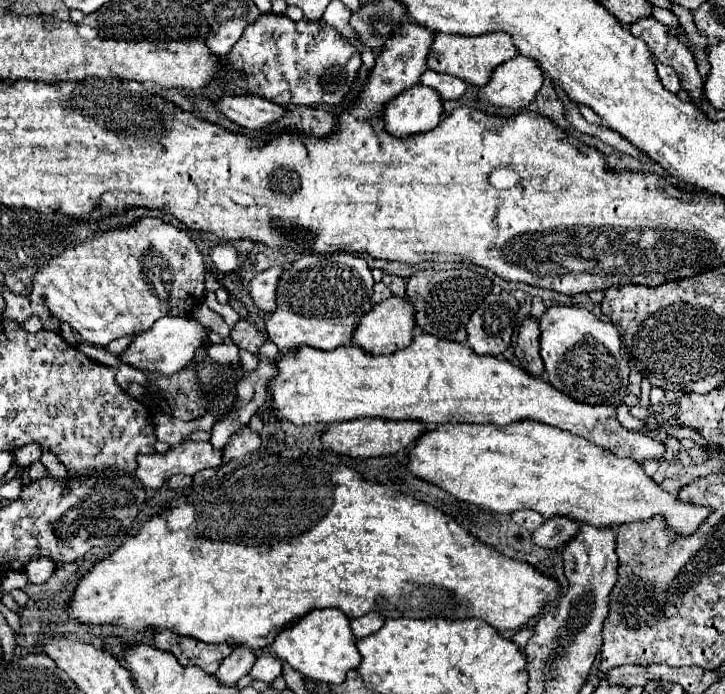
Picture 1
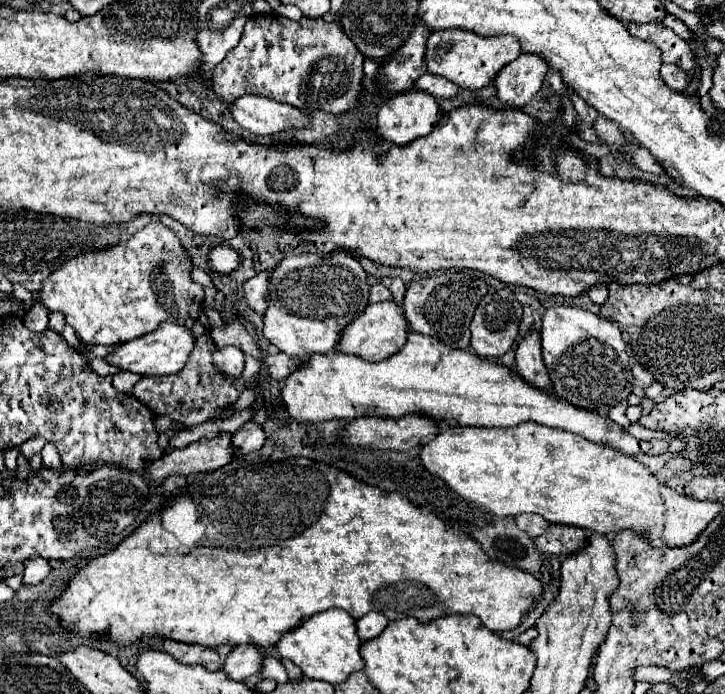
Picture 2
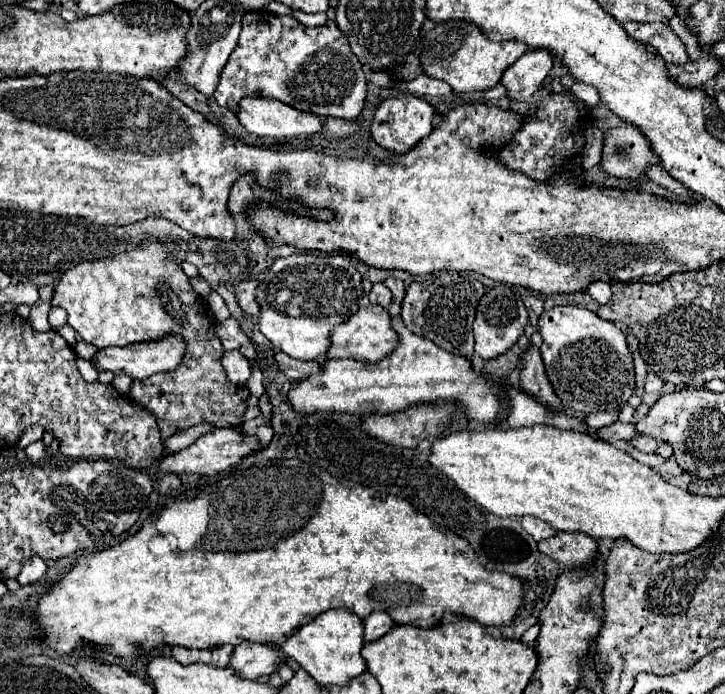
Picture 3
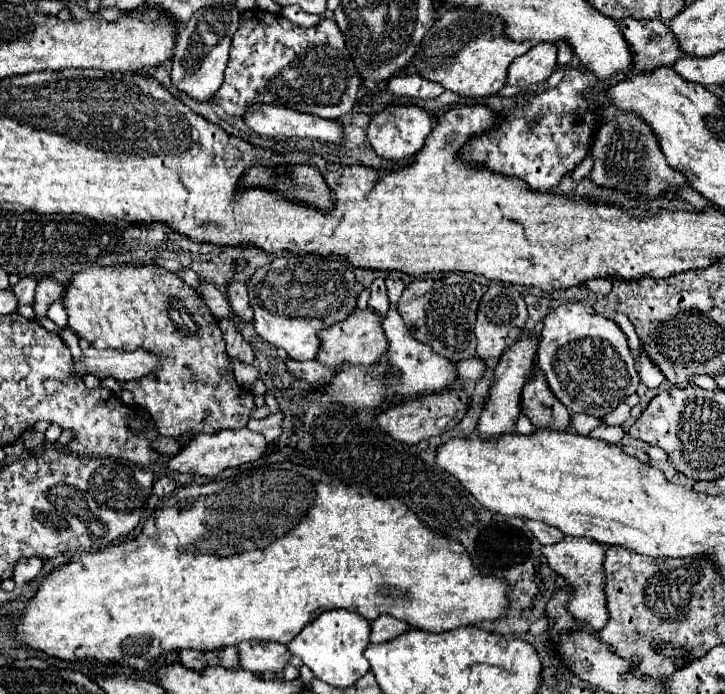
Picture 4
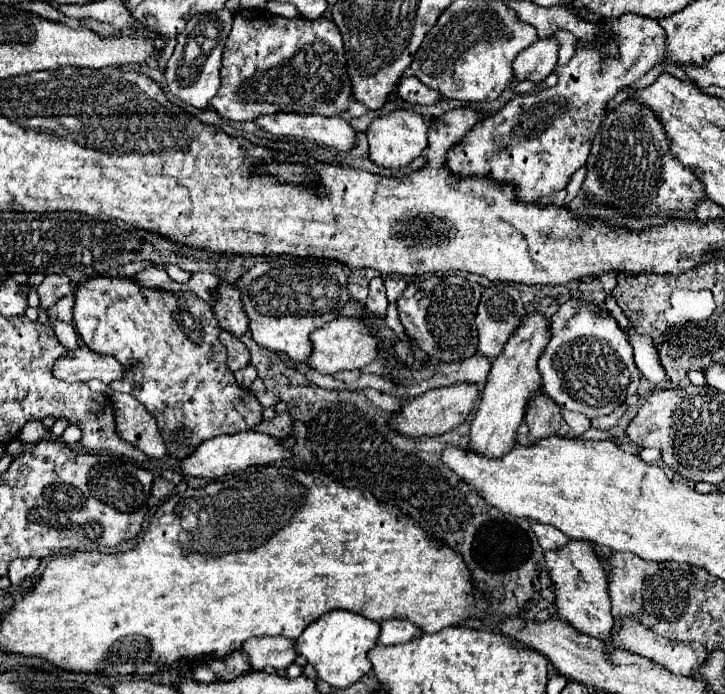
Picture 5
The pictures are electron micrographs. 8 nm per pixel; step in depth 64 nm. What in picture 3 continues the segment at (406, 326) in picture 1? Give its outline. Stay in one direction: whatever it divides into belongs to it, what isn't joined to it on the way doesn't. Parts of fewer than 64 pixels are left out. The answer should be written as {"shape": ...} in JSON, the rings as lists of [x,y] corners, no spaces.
{"shape":[[[368,304],[330,332],[330,348],[324,354],[324,360],[354,358],[366,364],[374,364],[388,356],[392,346],[396,346],[396,332],[392,332],[392,314],[382,306]]]}

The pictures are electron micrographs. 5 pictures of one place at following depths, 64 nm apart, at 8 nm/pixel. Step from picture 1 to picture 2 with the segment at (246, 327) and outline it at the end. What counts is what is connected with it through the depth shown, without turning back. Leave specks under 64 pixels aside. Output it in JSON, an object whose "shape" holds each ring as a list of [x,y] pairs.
{"shape":[[[232,318],[226,322],[226,328],[212,328],[210,330],[212,338],[216,340],[216,344],[222,346],[236,346],[240,348],[244,354],[250,354],[254,358],[260,358],[262,352],[258,348],[258,344],[254,342],[254,338],[246,332],[246,326],[242,326],[242,322],[238,318]]]}

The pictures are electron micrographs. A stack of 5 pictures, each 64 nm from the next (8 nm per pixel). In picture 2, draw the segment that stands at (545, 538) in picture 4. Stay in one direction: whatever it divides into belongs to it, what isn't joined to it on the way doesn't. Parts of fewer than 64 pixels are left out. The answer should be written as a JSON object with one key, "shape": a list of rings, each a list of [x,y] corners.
{"shape":[[[520,514],[520,516],[516,516],[516,524],[518,524],[520,530],[528,532],[528,536],[532,536],[532,538],[542,536],[548,528],[548,522],[542,520],[542,516],[536,516],[536,514]]]}

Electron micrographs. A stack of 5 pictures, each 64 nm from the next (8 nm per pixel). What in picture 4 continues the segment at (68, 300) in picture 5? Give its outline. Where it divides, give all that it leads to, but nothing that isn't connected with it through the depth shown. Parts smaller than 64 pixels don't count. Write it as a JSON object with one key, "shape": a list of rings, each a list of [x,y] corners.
{"shape":[[[61,299],[56,300],[56,302],[48,308],[48,318],[50,318],[54,324],[58,324],[60,328],[66,328],[66,326],[68,326],[68,315]]]}

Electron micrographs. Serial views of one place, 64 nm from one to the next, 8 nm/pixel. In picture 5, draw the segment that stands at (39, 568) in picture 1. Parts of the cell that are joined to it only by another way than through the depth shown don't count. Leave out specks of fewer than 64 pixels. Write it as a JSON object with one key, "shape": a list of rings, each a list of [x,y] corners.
{"shape":[[[16,558],[16,560],[12,560],[10,566],[8,566],[8,580],[12,584],[20,584],[26,576],[34,574],[38,564],[40,564],[40,560],[36,560],[36,558]]]}

